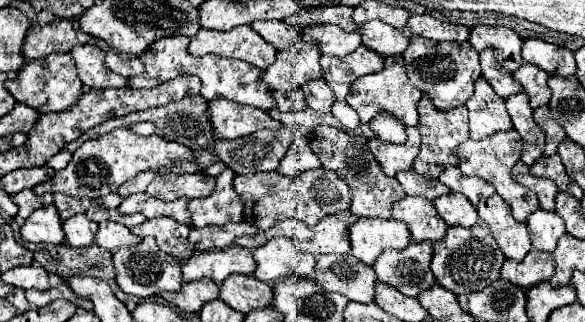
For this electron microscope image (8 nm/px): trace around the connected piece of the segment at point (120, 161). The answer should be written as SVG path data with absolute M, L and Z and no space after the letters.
M129 127L111 131L109 135L103 135L101 139L83 143L75 153L71 163L57 171L55 177L51 177L47 183L39 183L33 187L35 195L45 193L65 193L73 197L87 197L97 199L103 195L109 195L111 191L117 191L125 181L133 179L135 175L143 171L159 171L161 167L173 167L175 161L191 161L193 153L191 149L165 141L157 135L151 137L139 137Z

